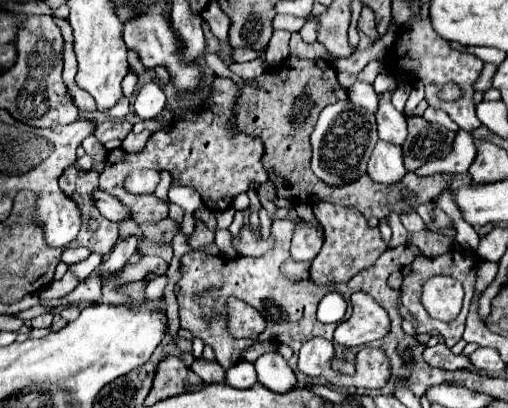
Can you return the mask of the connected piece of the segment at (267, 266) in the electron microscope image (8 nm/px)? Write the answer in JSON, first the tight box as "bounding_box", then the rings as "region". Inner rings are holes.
{"bounding_box":[175,219,335,369],"region":[[[289,219],[273,221],[271,225],[271,237],[273,247],[263,257],[219,257],[219,255],[205,255],[201,251],[189,251],[181,257],[181,283],[175,285],[177,301],[179,301],[179,319],[181,327],[189,329],[195,337],[199,337],[205,345],[211,345],[215,349],[217,361],[223,369],[229,369],[241,361],[241,353],[253,345],[253,339],[235,339],[231,333],[227,333],[227,311],[225,303],[229,297],[237,297],[245,301],[247,305],[255,307],[267,321],[267,329],[257,337],[259,343],[263,341],[275,341],[289,345],[295,353],[291,357],[291,367],[297,365],[297,353],[301,345],[311,337],[333,337],[335,323],[323,325],[317,321],[315,311],[323,295],[327,295],[329,287],[315,287],[311,281],[291,281],[281,275],[281,263],[289,257],[289,243],[293,235],[295,223]],[[283,257],[283,259],[281,259]],[[197,297],[201,301],[197,303]],[[199,305],[205,305],[209,315],[215,315],[213,321],[209,321],[209,315],[201,315],[197,311]],[[205,323],[205,325],[203,325]]]}

